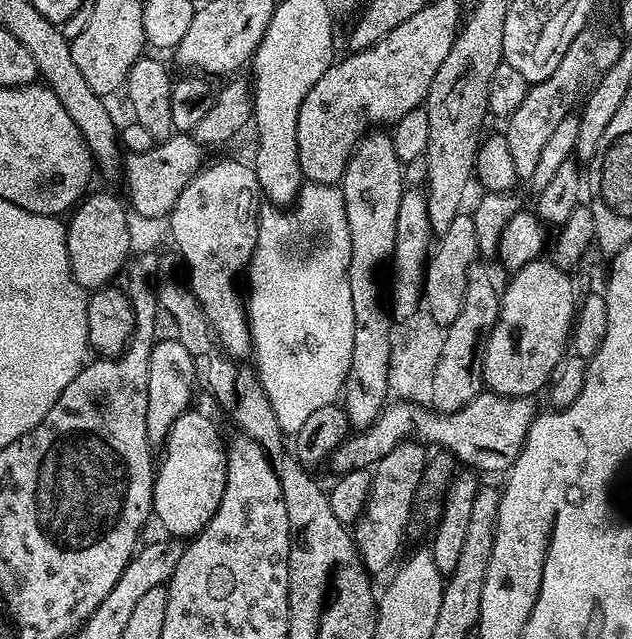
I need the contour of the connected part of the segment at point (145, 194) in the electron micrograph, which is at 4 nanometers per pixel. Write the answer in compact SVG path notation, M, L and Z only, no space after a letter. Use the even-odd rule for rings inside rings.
M175 132L171 137L160 141L149 152L127 154L123 160L122 173L127 174L127 198L130 209L143 216L166 218L171 213L181 188L205 165L204 147L187 132Z

